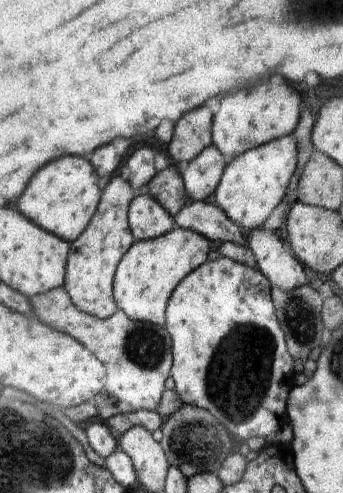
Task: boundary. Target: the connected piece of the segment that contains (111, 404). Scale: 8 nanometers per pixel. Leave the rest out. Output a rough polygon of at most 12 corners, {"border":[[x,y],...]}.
{"border":[[63,286],[34,317],[105,367],[100,418],[156,411],[173,363],[165,326],[96,318]]}

